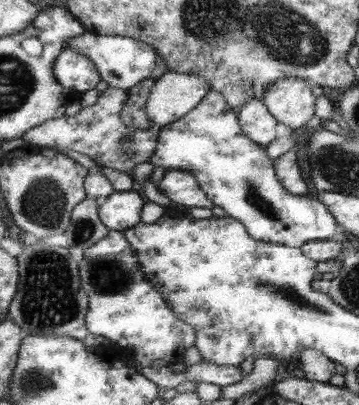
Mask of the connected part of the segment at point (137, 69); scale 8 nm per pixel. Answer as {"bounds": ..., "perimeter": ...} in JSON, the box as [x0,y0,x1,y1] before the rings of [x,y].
{"bounds":[65,31,169,89],"perimeter":[[[88,31],[79,37],[73,37],[65,48],[73,48],[75,52],[81,52],[91,58],[101,77],[113,88],[131,89],[139,83],[155,83],[169,72],[165,58],[159,55],[153,46],[133,38],[102,36]]]}

